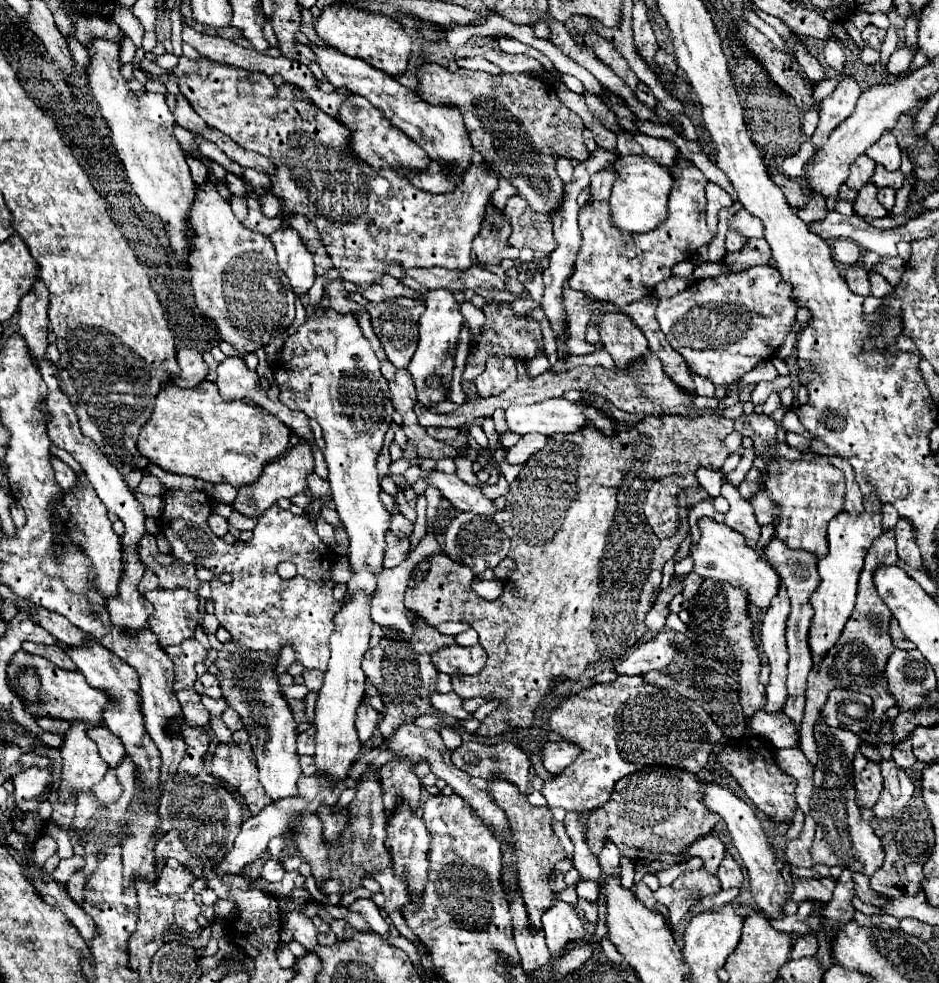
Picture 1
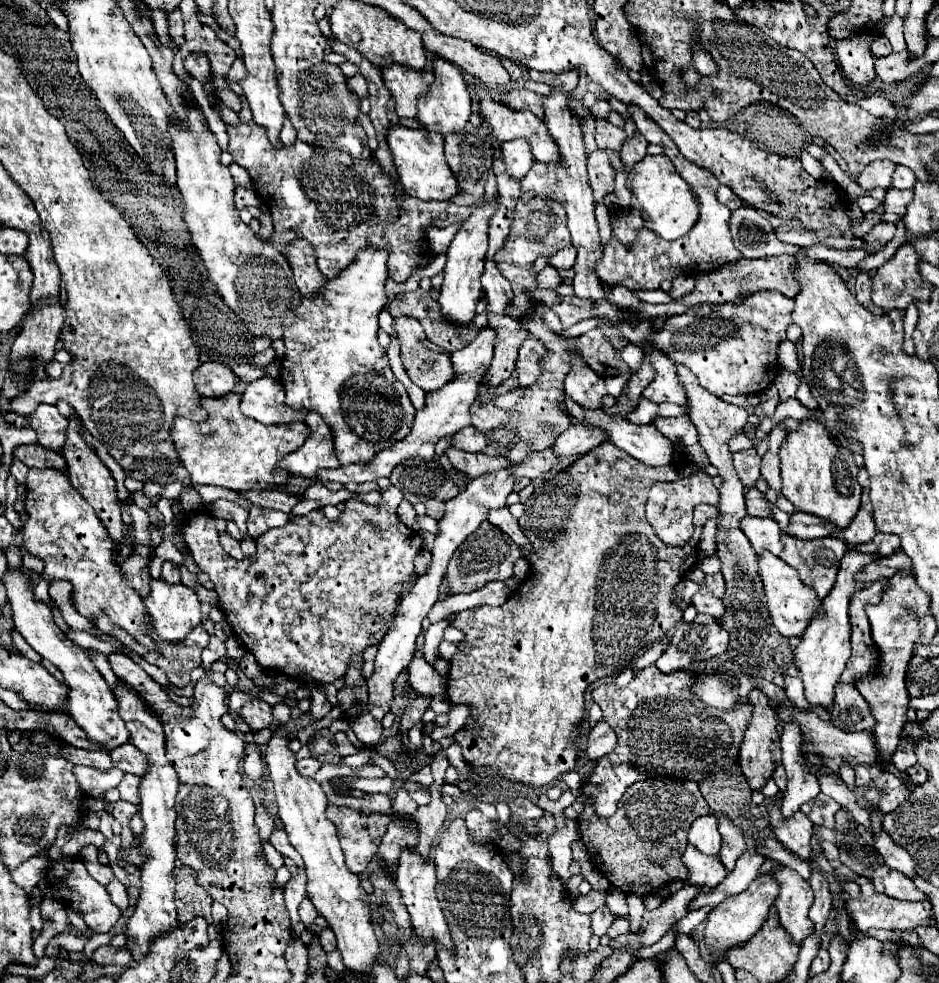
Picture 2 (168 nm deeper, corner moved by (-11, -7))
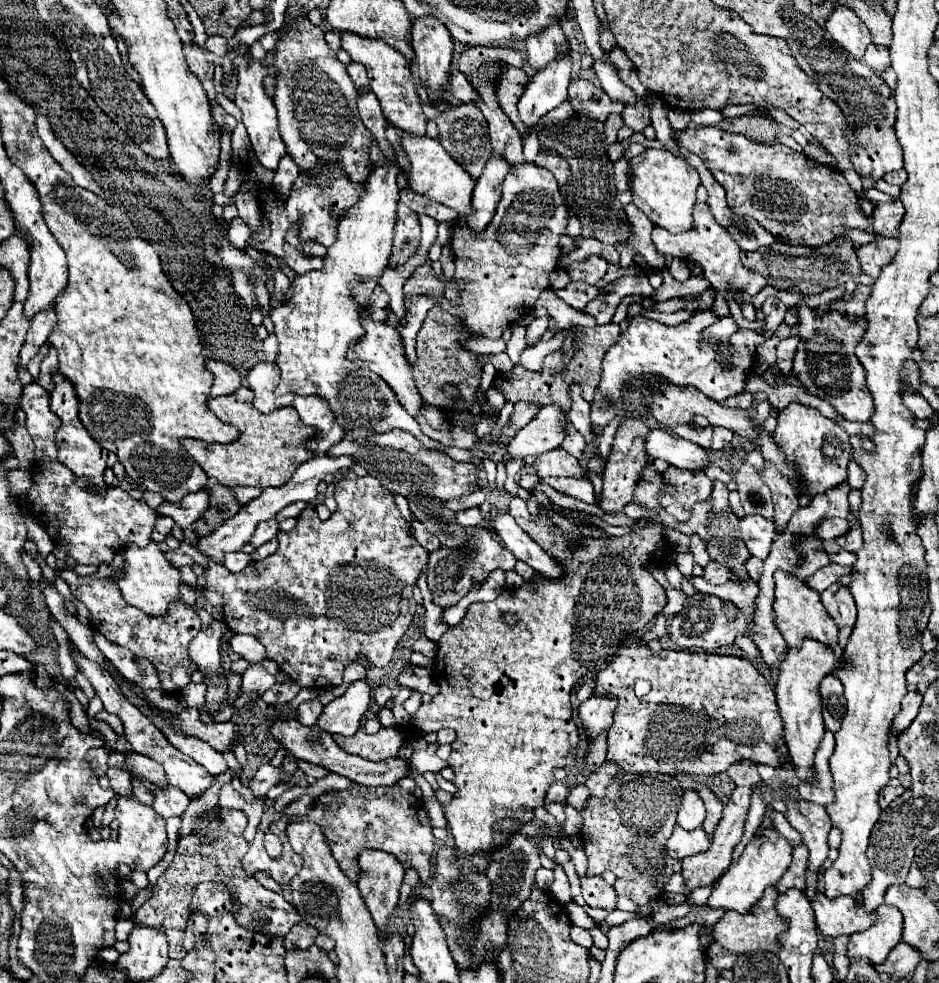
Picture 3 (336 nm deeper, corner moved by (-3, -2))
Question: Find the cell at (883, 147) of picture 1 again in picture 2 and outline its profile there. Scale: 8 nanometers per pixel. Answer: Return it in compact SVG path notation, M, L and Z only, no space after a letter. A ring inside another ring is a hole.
M906 166L896 168L894 180L892 180L894 188L914 188L914 182L916 182L916 176L910 168L906 168Z

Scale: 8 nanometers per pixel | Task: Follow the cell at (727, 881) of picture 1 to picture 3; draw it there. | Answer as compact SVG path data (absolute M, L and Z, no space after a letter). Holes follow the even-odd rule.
M696 783L694 789L698 789L698 793L700 793L700 797L702 797L704 805L706 805L706 821L704 821L702 827L704 827L704 831L712 837L714 831L716 831L716 827L718 827L718 823L720 823L720 819L722 819L722 809L724 809L724 805L716 799L716 795L714 795L706 785Z

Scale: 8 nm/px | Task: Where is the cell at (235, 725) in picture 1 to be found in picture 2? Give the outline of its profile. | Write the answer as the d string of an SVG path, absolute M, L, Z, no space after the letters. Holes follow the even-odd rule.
M260 698L246 702L244 708L240 710L240 714L244 716L246 724L252 730L262 730L262 728L268 728L272 724L272 706Z

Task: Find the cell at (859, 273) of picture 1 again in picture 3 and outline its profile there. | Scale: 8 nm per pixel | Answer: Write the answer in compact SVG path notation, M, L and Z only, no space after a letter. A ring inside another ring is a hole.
M858 287L856 289L856 293L848 299L848 303L846 303L846 313L852 317L852 319L856 319L856 317L860 317L860 315L864 315L864 301L866 301L866 295L868 295L868 287Z

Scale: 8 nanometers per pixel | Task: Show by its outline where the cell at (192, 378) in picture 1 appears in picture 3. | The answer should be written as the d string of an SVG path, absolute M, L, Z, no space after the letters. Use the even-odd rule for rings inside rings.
M206 361L206 369L214 375L214 383L212 383L212 391L210 397L218 397L218 395L230 395L234 393L240 385L242 379L238 375L238 371L234 367L230 367L224 361Z

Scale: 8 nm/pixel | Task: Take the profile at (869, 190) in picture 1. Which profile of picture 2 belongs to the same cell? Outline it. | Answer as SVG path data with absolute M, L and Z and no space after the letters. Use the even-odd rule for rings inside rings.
M876 224L874 230L870 234L866 234L862 240L866 240L866 252L868 254L876 254L878 250L882 250L892 238L894 238L894 232L896 232L896 226L894 224Z

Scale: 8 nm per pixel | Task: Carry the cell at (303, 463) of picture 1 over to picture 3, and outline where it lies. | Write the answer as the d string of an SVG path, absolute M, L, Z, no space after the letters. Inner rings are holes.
M296 397L292 405L298 411L302 423L316 427L316 433L306 443L312 453L326 455L330 447L342 441L342 427L338 427L334 413L330 411L330 407L326 407L326 403L322 403L322 399Z

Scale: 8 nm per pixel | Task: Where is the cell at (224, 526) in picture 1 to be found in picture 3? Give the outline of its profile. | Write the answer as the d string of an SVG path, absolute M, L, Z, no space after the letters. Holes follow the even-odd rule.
M232 551L232 553L226 553L226 555L224 555L224 565L226 565L230 571L234 571L234 573L242 571L250 561L252 561L252 559L250 559L246 553L242 553L242 551Z

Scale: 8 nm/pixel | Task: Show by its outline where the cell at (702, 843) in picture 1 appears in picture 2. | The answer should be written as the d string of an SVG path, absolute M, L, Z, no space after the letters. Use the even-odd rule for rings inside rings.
M714 814L698 816L698 820L694 820L694 824L688 830L688 842L692 846L696 846L700 852L706 852L710 856L718 856L722 836L716 828L716 816Z

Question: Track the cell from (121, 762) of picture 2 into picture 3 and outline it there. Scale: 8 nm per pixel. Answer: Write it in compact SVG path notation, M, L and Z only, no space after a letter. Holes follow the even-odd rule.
M126 751L124 761L126 761L126 769L132 777L144 777L144 779L148 779L150 783L154 783L158 787L168 785L162 767L158 767L158 763L154 763L146 755L136 753L136 751Z

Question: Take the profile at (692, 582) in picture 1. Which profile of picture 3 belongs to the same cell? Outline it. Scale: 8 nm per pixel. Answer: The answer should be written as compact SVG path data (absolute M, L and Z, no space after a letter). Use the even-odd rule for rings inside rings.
M710 561L706 567L704 567L704 573L702 573L702 579L710 585L724 585L728 579L730 579L730 569L728 567L722 567L720 563L716 561Z

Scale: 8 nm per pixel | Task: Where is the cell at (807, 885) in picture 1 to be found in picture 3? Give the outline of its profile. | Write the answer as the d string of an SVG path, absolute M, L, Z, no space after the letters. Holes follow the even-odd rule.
M604 763L588 781L592 791L580 815L584 819L580 839L588 857L588 875L612 871L616 875L616 895L630 897L638 905L646 905L650 897L662 893L672 873L680 873L680 861L666 855L666 839L676 825L676 813L682 803L684 789L672 775L622 775L614 783L614 763Z

